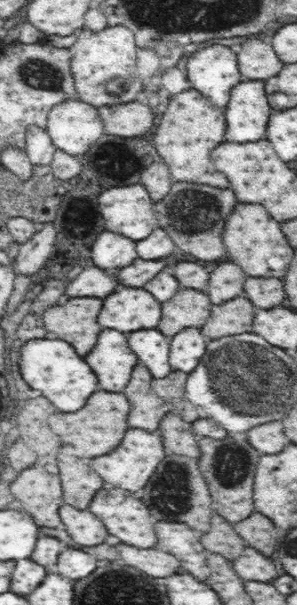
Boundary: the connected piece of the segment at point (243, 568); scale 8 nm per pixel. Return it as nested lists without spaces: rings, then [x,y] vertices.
[[[246,546],[241,556],[232,562],[237,576],[243,581],[260,581],[267,583],[275,580],[277,567],[271,559],[250,546]]]

